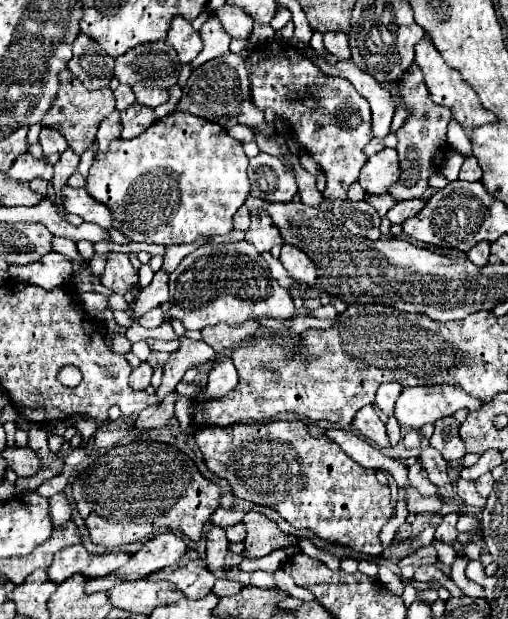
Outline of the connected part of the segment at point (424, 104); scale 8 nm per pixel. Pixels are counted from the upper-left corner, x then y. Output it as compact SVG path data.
M412 64L412 68L406 72L402 84L396 86L398 94L392 94L392 100L404 100L408 104L408 108L412 110L412 116L408 116L408 120L404 122L404 126L396 132L398 136L398 160L400 160L400 180L396 180L396 184L392 186L392 190L388 190L388 194L402 202L402 200L412 200L412 198L420 198L426 188L428 188L428 178L432 174L436 174L442 168L442 158L448 150L448 142L446 142L446 126L450 122L450 114L448 108L438 106L432 102L430 92L426 90L426 84L422 80L422 72L416 64Z

